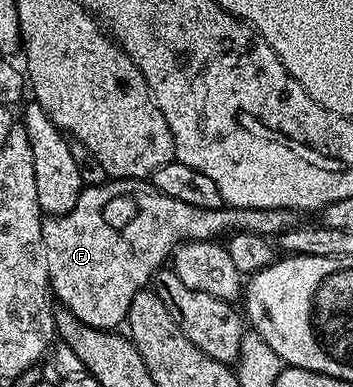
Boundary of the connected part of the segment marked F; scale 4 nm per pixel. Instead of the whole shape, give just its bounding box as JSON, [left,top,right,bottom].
[42,178,298,331]

